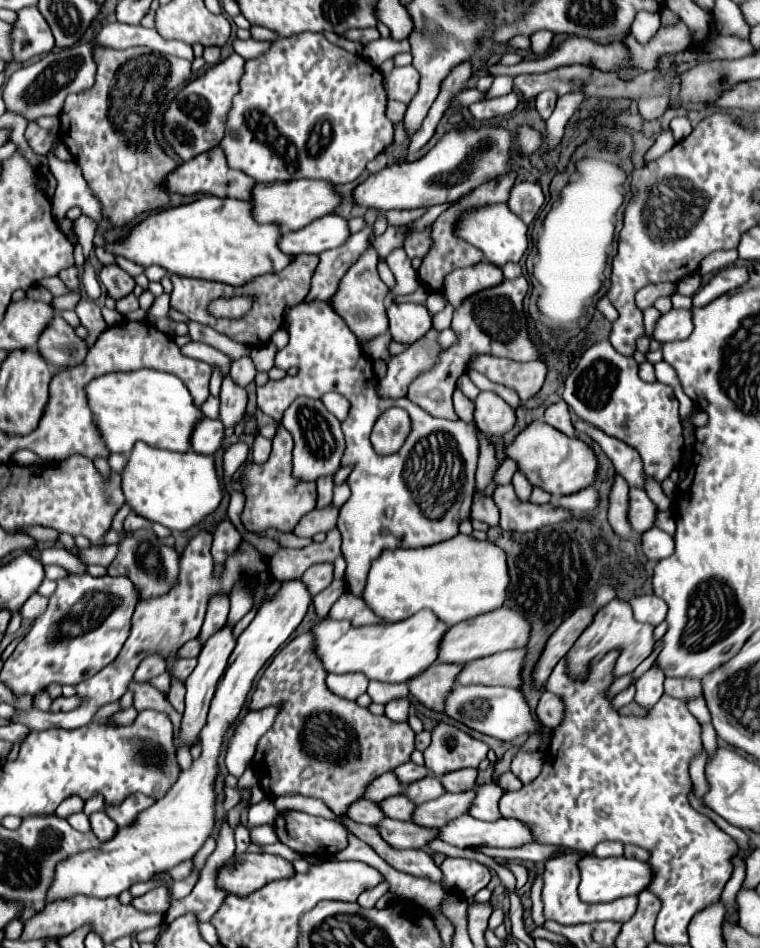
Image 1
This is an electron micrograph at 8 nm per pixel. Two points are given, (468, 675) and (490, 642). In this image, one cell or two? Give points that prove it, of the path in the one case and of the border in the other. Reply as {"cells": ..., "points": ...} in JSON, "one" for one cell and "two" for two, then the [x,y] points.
{"cells":"two","points":[[463,666],[470,661],[488,657],[488,655],[494,655],[494,653],[500,653],[500,651],[525,648]]}

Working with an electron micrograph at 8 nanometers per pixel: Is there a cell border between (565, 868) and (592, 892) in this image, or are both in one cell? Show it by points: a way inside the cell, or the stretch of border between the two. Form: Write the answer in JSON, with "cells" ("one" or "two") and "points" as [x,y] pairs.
{"cells":"two","points":[[581,854],[578,861],[578,895],[582,901],[593,904],[607,903],[622,897],[638,896]]}

